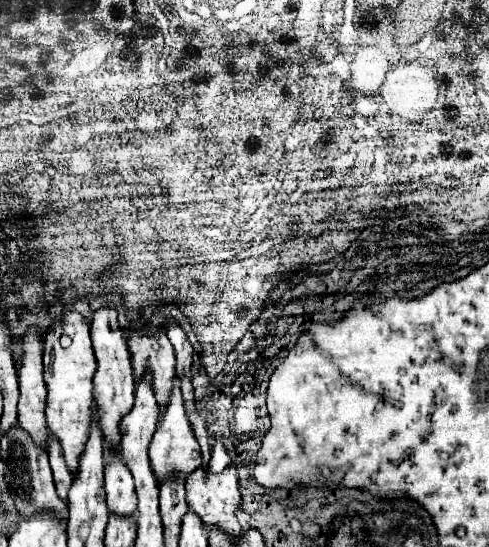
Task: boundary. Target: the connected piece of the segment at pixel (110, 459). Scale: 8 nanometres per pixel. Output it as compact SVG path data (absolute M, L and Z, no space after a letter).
M107 450L105 454L105 492L109 512L119 512L119 516L135 514L135 486L129 468L123 464L119 452Z

